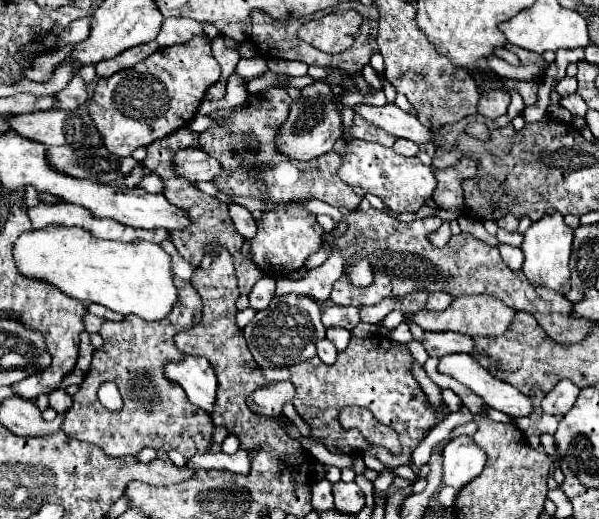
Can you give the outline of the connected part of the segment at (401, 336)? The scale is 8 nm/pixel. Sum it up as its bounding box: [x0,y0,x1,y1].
[379,321,413,343]

